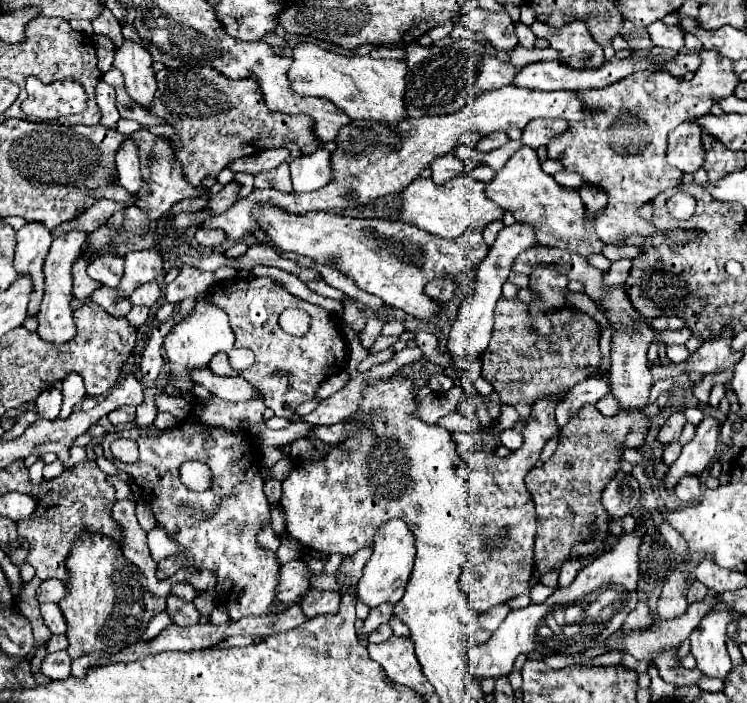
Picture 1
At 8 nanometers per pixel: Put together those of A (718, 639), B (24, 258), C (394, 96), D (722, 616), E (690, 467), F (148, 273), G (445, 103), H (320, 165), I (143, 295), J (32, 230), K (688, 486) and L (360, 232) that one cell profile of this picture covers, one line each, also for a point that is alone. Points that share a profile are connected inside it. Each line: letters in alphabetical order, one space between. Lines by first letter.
A D
B J
C
E
F
G
H
I
K
L

